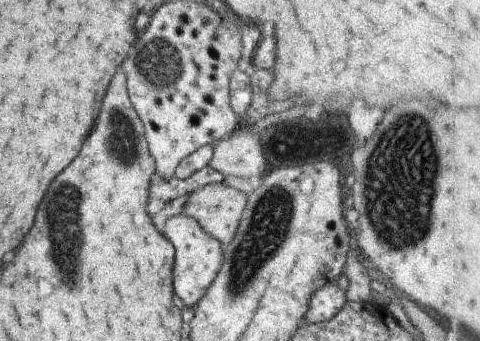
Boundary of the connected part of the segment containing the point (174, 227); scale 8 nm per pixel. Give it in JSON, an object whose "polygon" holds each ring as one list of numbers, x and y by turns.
{"polygon":[[184,213,166,218,159,232,169,241,175,251,172,270,174,289,172,291,187,308,194,307,220,269,223,246,217,239,207,234,198,221]]}

